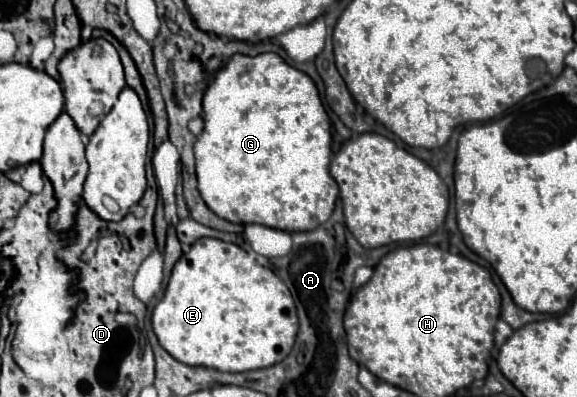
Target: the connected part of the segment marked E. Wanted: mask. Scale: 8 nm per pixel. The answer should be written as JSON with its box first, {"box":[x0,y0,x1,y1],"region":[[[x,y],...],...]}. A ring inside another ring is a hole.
{"box":[152,237,298,373],"region":[[[204,237],[198,239],[190,251],[184,253],[174,265],[164,297],[154,307],[152,329],[158,337],[158,343],[170,355],[176,355],[176,359],[182,363],[240,373],[270,367],[282,361],[294,345],[298,333],[298,317],[294,299],[276,273],[272,273],[268,267],[262,267],[238,245]]]}

